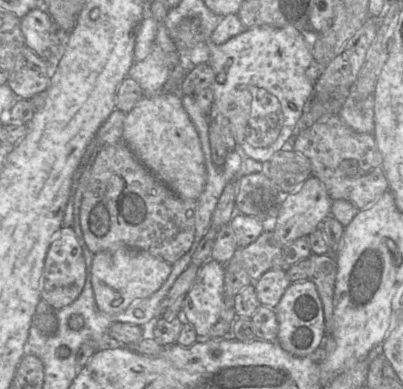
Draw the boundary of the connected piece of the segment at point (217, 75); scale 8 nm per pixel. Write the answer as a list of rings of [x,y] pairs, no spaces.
[[[257,26],[245,29],[220,45],[210,45],[208,63],[214,72],[213,103],[228,119],[237,147],[258,162],[268,162],[294,137],[294,128],[314,95],[314,85],[323,67],[313,58],[305,31],[293,27]]]

